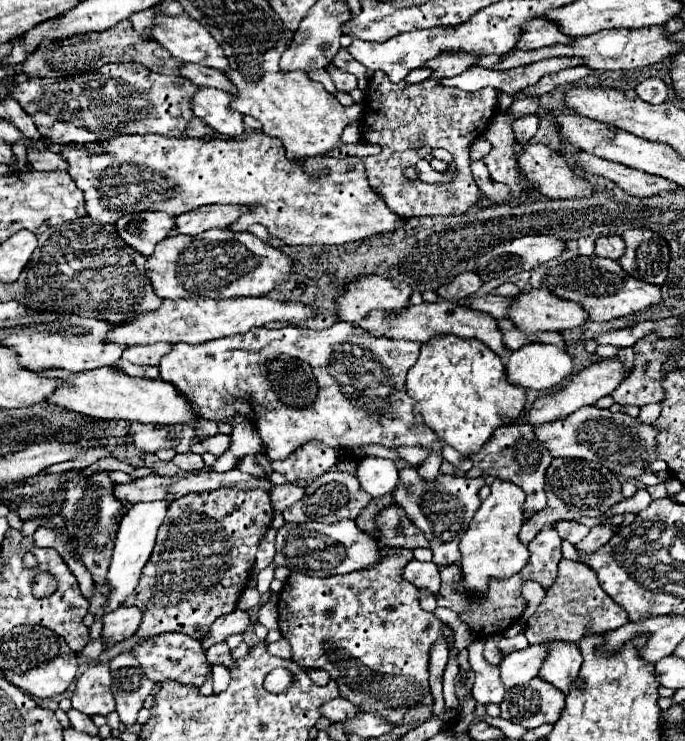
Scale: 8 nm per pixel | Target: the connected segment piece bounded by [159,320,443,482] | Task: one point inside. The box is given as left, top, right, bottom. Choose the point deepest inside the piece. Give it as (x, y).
(361, 401)

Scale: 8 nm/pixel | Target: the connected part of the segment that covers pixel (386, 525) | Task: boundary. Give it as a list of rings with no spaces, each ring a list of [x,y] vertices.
[[[387,506],[377,512],[375,516],[377,526],[377,540],[383,546],[391,548],[427,548],[429,542],[425,540],[423,532],[411,524],[407,514],[399,506]]]

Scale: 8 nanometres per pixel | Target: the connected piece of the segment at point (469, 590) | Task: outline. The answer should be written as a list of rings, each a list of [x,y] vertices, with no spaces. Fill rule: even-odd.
[[[495,478],[495,482],[491,484],[491,496],[481,502],[469,524],[469,530],[463,534],[459,544],[459,550],[463,554],[463,580],[457,586],[459,590],[465,590],[465,594],[483,594],[487,590],[489,578],[511,578],[523,570],[529,558],[527,546],[519,540],[519,530],[527,520],[523,504],[525,492],[517,484]]]

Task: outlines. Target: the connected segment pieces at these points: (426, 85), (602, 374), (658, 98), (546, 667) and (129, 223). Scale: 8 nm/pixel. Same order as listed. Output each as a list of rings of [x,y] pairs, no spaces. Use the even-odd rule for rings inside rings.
[[[469,52],[437,54],[423,64],[423,68],[431,70],[431,76],[419,84],[407,84],[403,80],[399,84],[389,84],[387,88],[381,88],[381,74],[373,74],[373,78],[369,80],[363,100],[363,112],[359,118],[361,140],[363,144],[381,146],[381,154],[363,158],[363,166],[371,188],[379,192],[389,210],[395,210],[395,214],[403,214],[405,218],[427,214],[455,216],[465,214],[471,206],[479,202],[481,194],[471,176],[469,150],[491,124],[491,114],[497,112],[497,90],[483,88],[479,92],[463,92],[459,88],[447,88],[441,84],[443,78],[461,74],[463,70],[471,68],[479,58],[479,54]],[[435,148],[445,148],[453,154],[453,180],[439,184],[407,180],[403,176],[403,168],[415,166]]]
[[[603,360],[603,362],[597,362],[597,364],[591,364],[589,368],[585,368],[583,372],[575,374],[571,378],[569,384],[565,384],[563,388],[555,390],[553,394],[547,394],[543,398],[537,398],[533,408],[523,416],[523,422],[529,422],[533,426],[539,426],[543,422],[553,422],[553,418],[563,418],[575,410],[579,410],[581,406],[587,406],[587,404],[595,404],[599,398],[611,394],[625,378],[625,364],[621,362],[611,362],[611,360]]]
[[[657,76],[647,78],[641,84],[637,84],[635,92],[641,100],[647,100],[649,104],[661,104],[667,100],[667,84]]]
[[[545,640],[547,656],[539,668],[539,678],[551,682],[561,692],[567,692],[567,686],[575,682],[581,666],[581,654],[575,642],[567,640]]]
[[[131,212],[115,222],[119,236],[135,250],[151,256],[155,246],[175,230],[175,218],[163,212]]]

